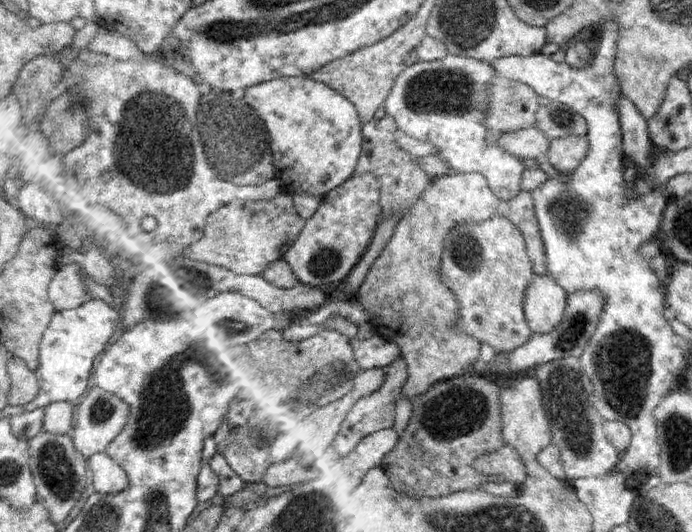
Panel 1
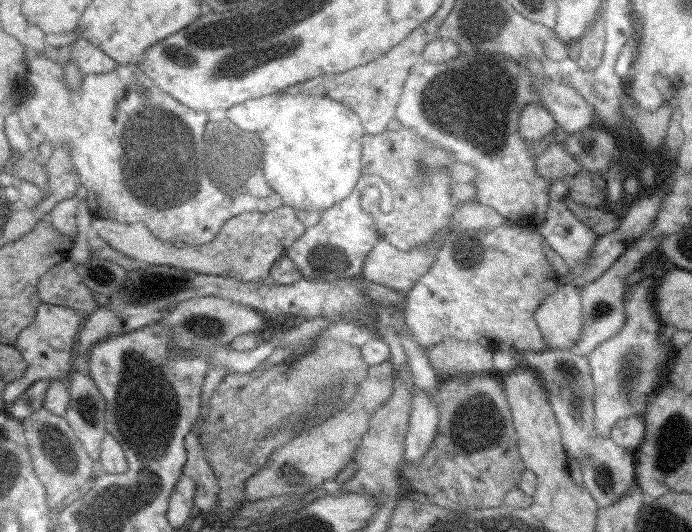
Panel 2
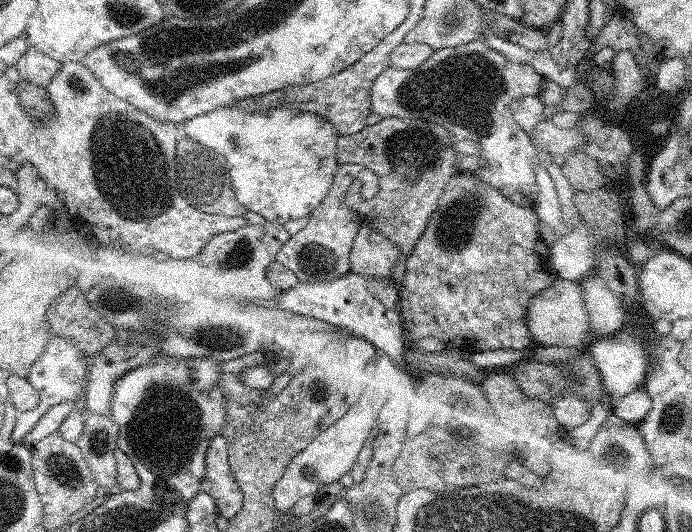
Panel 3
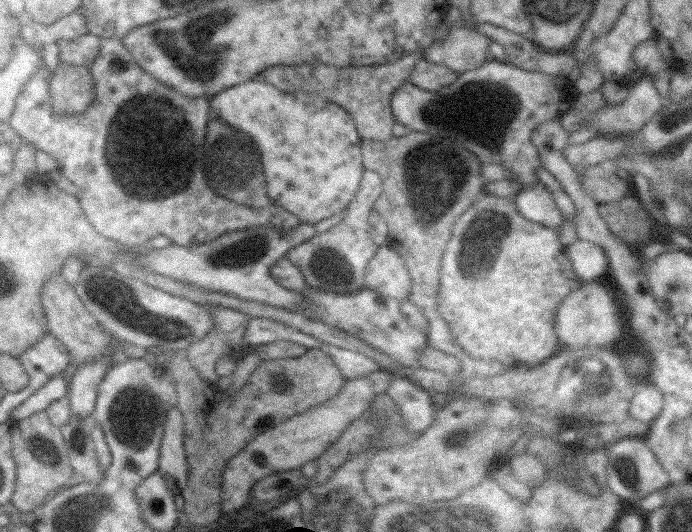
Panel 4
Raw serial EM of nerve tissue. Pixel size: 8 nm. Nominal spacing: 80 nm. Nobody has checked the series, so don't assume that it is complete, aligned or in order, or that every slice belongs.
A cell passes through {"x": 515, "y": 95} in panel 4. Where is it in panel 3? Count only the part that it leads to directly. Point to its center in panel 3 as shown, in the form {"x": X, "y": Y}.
{"x": 466, "y": 88}

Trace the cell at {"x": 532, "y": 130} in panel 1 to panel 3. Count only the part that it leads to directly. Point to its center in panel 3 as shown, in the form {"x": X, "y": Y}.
{"x": 550, "y": 136}

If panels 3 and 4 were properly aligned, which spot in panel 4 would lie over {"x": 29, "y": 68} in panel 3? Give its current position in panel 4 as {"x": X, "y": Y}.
{"x": 76, "y": 46}

